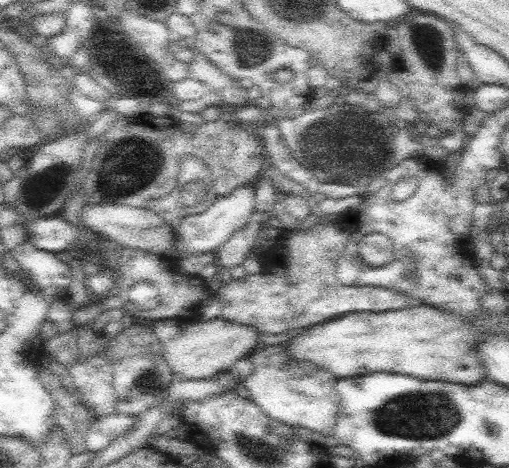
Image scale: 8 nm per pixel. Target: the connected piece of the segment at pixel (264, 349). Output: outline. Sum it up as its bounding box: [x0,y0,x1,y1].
[244,343,342,439]

